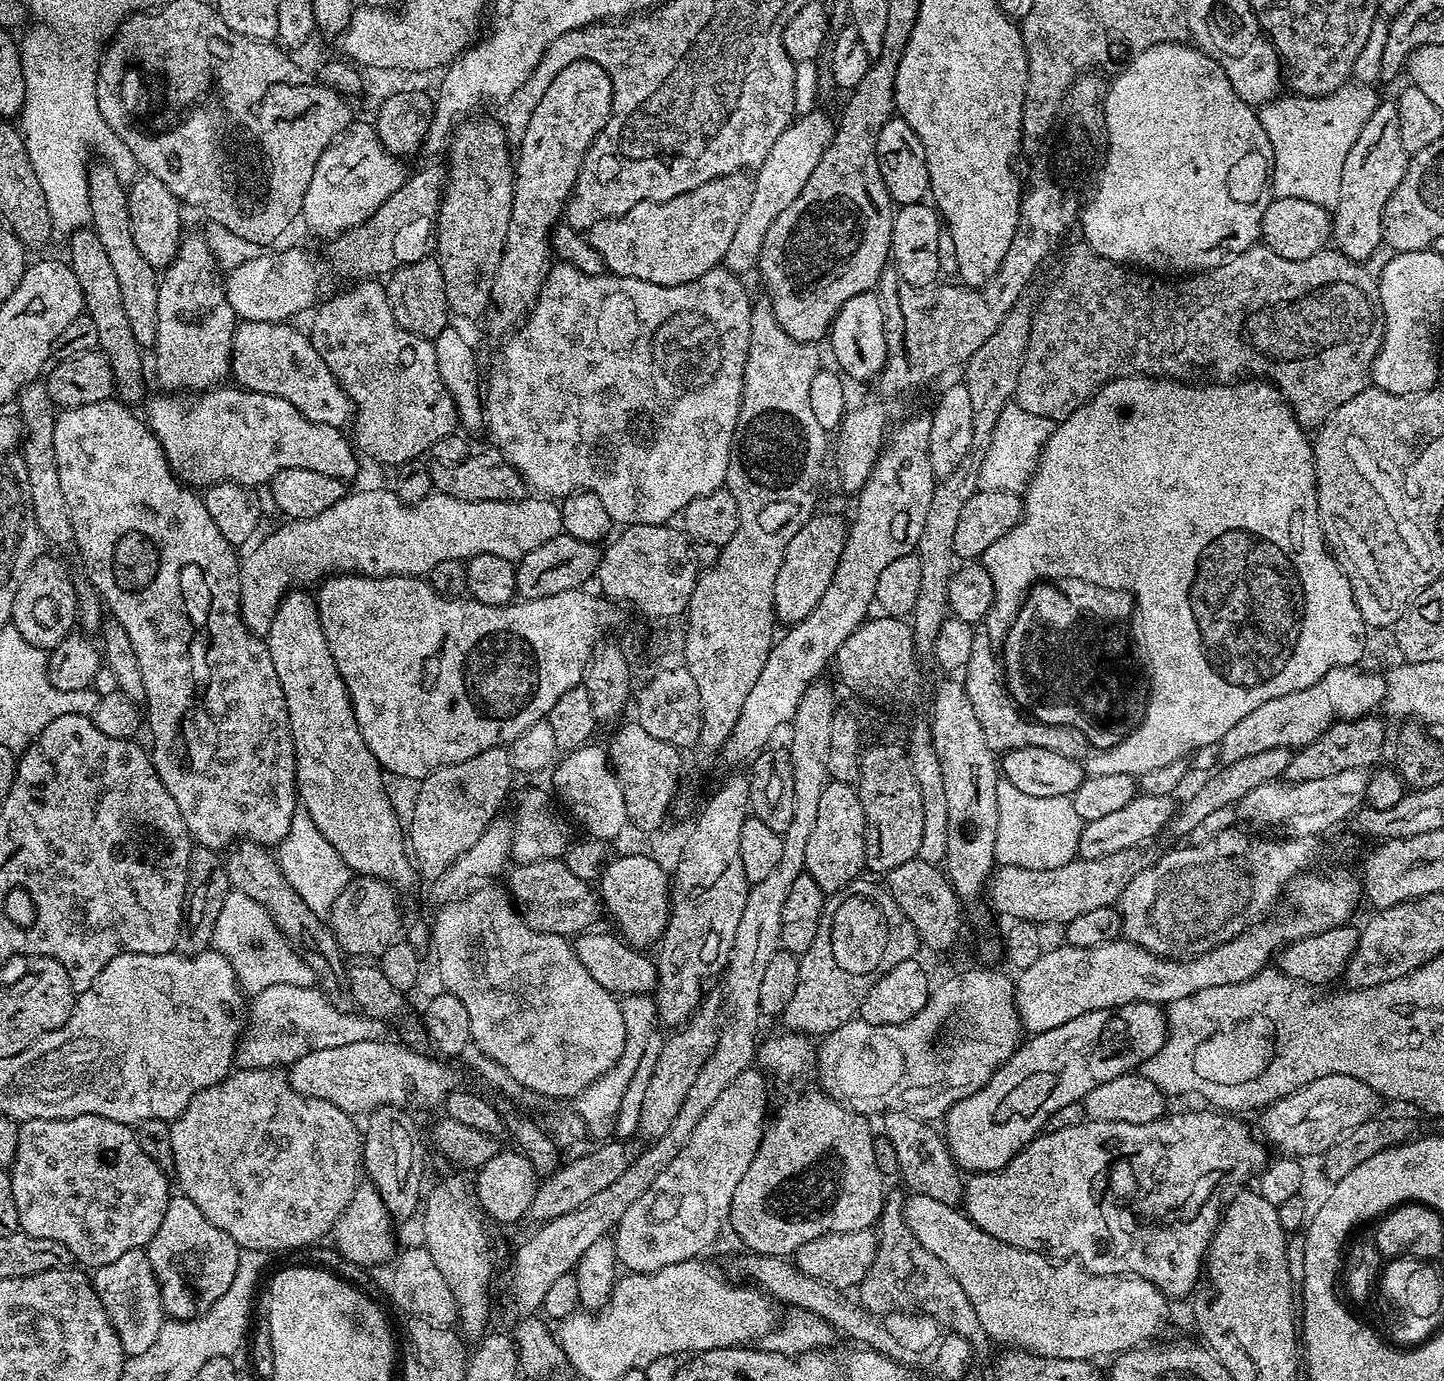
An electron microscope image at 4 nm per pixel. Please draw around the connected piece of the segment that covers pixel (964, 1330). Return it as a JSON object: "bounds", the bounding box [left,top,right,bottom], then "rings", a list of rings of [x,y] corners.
{"bounds":[858,1191,987,1346],"rings":[[[892,1191],[887,1193],[878,1221],[878,1250],[874,1266],[866,1270],[866,1278],[862,1278],[858,1286],[859,1302],[865,1310],[883,1318],[891,1317],[891,1312],[928,1315],[951,1335],[961,1336],[973,1346],[987,1345],[986,1330],[982,1330],[982,1322],[978,1322],[978,1314],[974,1314],[966,1290],[958,1286],[958,1278],[954,1278],[945,1264],[938,1262],[938,1258],[934,1258],[934,1254],[914,1238],[910,1226],[906,1226],[904,1201],[903,1195]]]}

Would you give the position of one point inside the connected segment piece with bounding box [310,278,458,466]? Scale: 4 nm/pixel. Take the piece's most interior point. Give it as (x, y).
(401, 407)

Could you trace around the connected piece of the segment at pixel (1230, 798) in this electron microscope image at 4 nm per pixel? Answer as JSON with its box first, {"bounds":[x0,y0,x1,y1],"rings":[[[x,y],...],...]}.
{"bounds":[1167,748,1292,837],"rings":[[[1286,748],[1262,750],[1259,754],[1250,754],[1247,758],[1238,758],[1238,762],[1230,762],[1217,767],[1207,777],[1209,780],[1185,804],[1177,807],[1175,816],[1168,823],[1167,831],[1173,832],[1176,836],[1191,837],[1194,826],[1198,826],[1198,822],[1203,822],[1213,810],[1236,806],[1244,795],[1249,794],[1250,790],[1279,781],[1283,777],[1286,766],[1290,766],[1291,757],[1292,752]]]}

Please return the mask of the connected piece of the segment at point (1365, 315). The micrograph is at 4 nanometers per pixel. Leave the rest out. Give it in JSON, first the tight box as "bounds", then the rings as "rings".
{"bounds":[1015,242,1384,430],"rings":[[[1077,242],[1068,252],[1056,281],[1049,286],[1041,298],[1040,304],[1035,305],[1030,326],[1030,342],[1026,346],[1026,354],[1022,362],[1022,370],[1016,387],[1015,403],[1026,410],[1026,414],[1038,414],[1042,418],[1061,421],[1074,410],[1078,410],[1095,392],[1108,384],[1111,380],[1131,374],[1133,376],[1151,376],[1153,378],[1167,378],[1169,380],[1183,381],[1184,364],[1196,372],[1205,372],[1207,379],[1212,382],[1232,382],[1245,374],[1256,378],[1263,378],[1276,385],[1286,402],[1292,407],[1292,413],[1305,430],[1319,429],[1325,420],[1329,420],[1338,408],[1350,402],[1354,394],[1362,394],[1372,384],[1372,367],[1376,355],[1384,342],[1384,311],[1380,301],[1380,285],[1377,277],[1372,276],[1363,263],[1343,256],[1335,247],[1325,247],[1323,252],[1310,254],[1310,258],[1287,261],[1279,257],[1274,250],[1265,246],[1253,246],[1224,260],[1216,268],[1209,268],[1207,272],[1197,272],[1185,275],[1183,278],[1165,278],[1160,274],[1149,274],[1144,270],[1133,270],[1131,267],[1117,264],[1110,258],[1102,258],[1092,248],[1083,242]]]}

